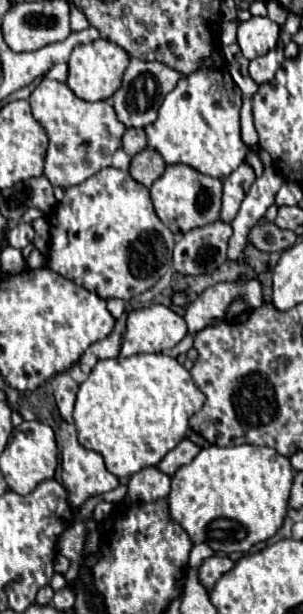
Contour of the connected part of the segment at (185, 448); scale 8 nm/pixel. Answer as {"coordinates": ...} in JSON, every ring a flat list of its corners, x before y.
{"coordinates":[[183,439,175,449,171,449,171,453,167,453,167,457,163,457,163,461,157,467,171,477,181,465,191,463,199,451,201,451,199,445,195,445,191,439]]}

